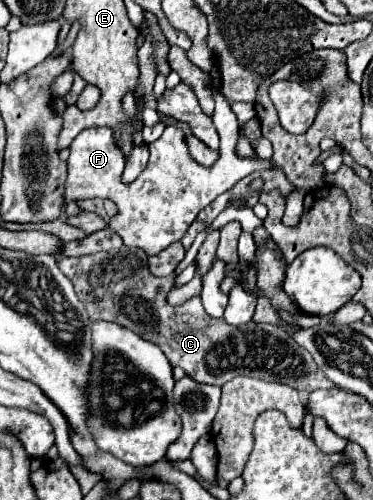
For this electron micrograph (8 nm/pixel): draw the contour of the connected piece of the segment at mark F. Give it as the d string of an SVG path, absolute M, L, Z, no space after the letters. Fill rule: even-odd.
M212 87L212 95L216 101L214 123L220 135L220 157L212 167L204 167L190 157L184 133L180 129L166 127L162 137L152 143L152 157L146 169L136 181L126 185L122 183L122 169L126 165L126 157L122 149L118 149L114 131L106 127L90 127L80 131L80 135L70 145L64 207L70 201L80 199L112 199L118 207L118 213L112 217L112 229L122 237L124 245L140 247L146 253L156 255L168 245L180 241L190 223L196 219L196 215L218 195L232 189L240 179L256 171L274 171L276 165L270 159L240 157L236 153L238 119L216 87Z

